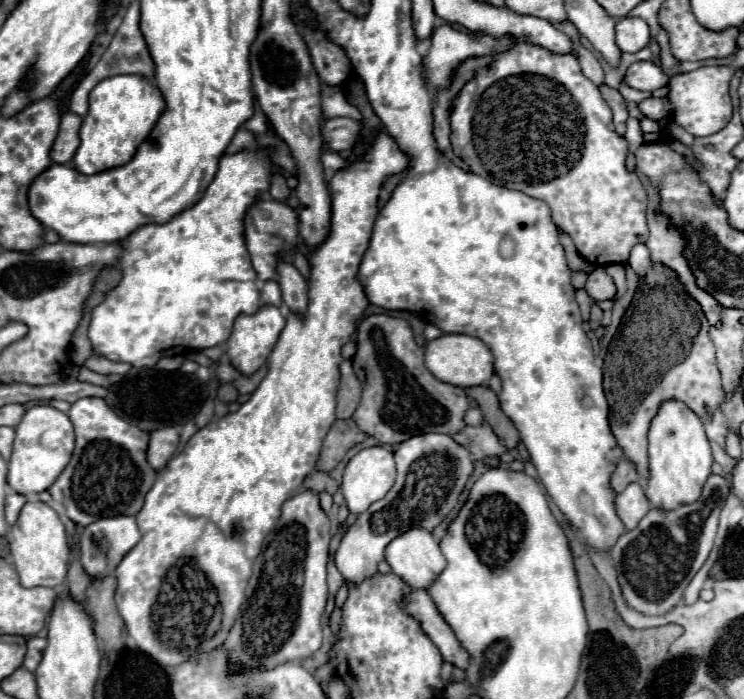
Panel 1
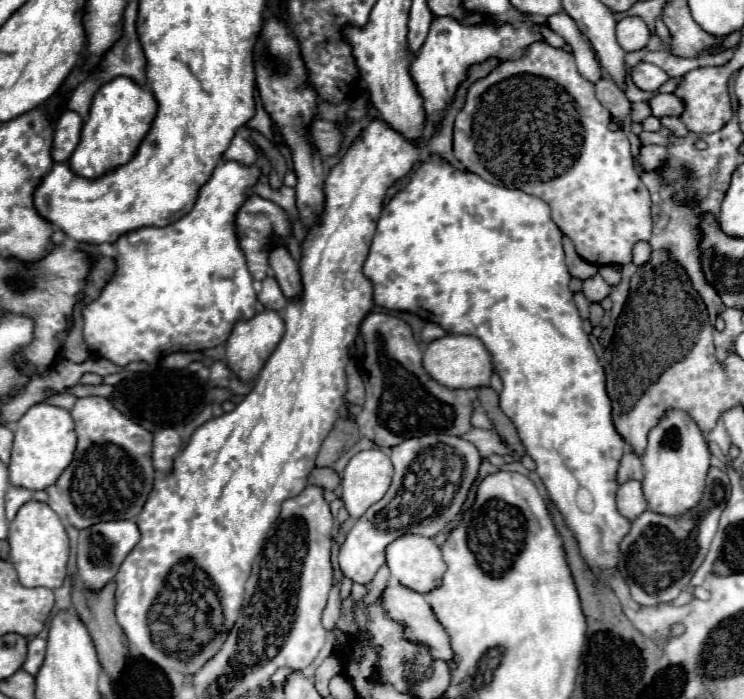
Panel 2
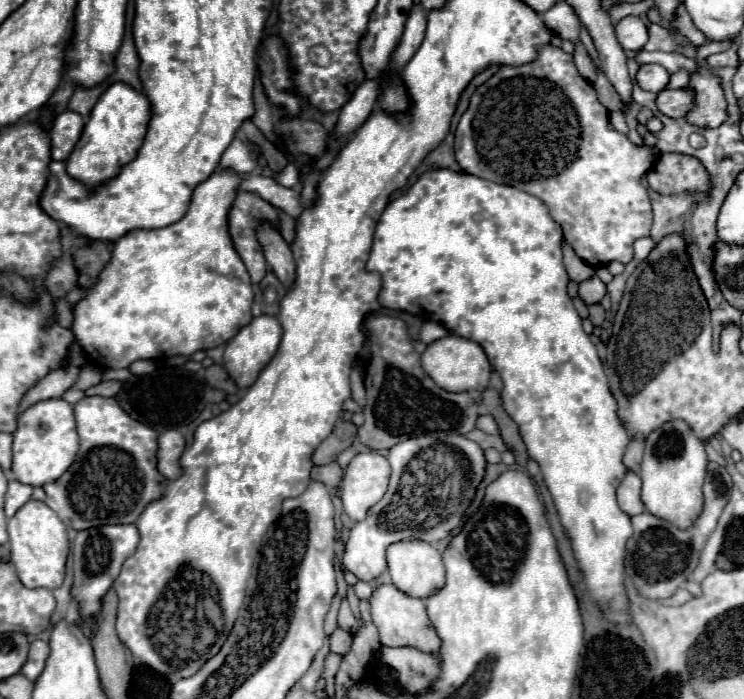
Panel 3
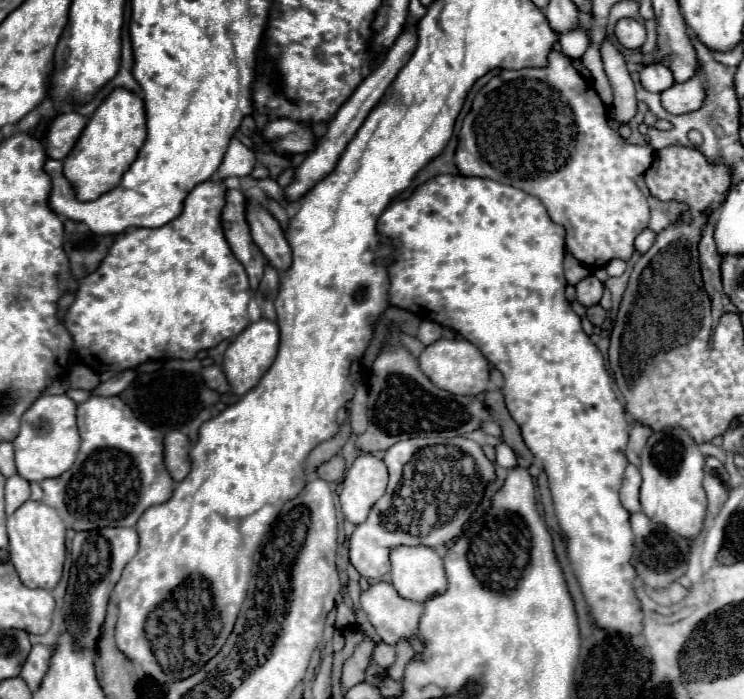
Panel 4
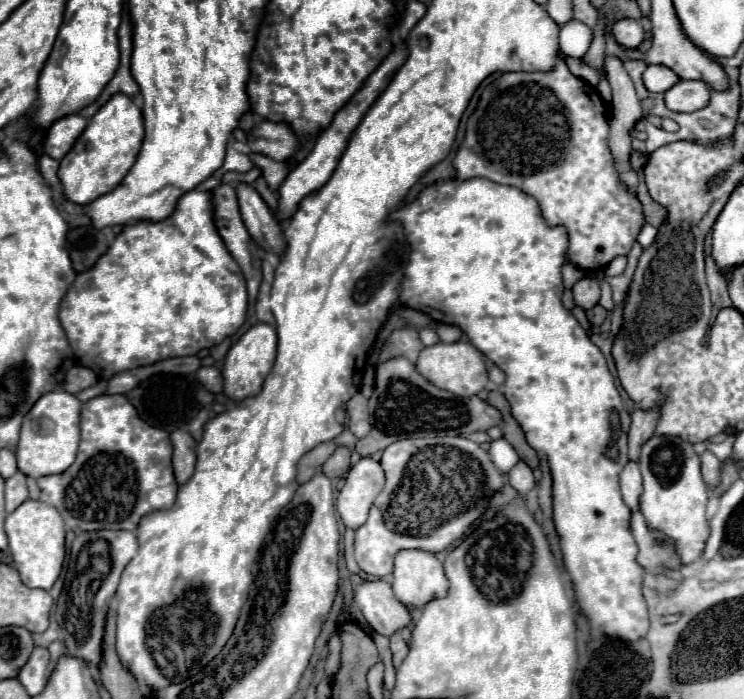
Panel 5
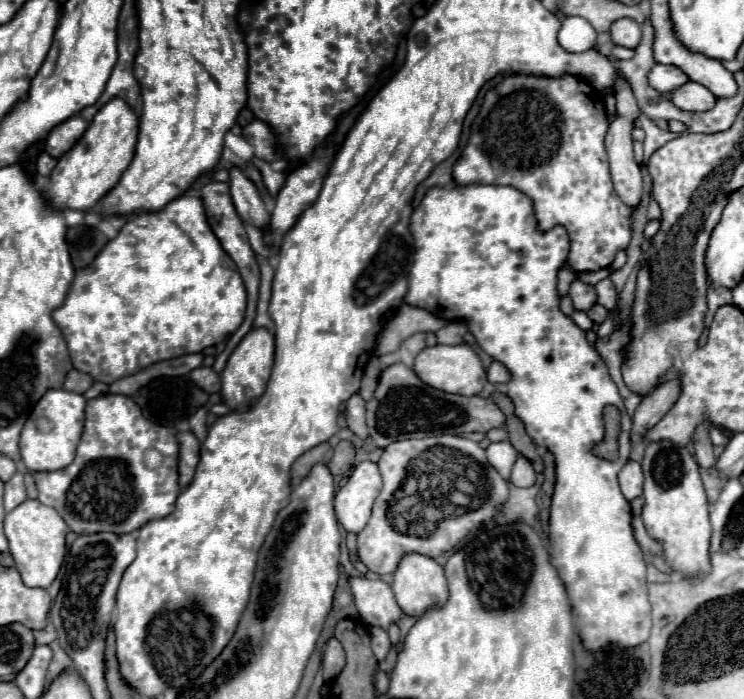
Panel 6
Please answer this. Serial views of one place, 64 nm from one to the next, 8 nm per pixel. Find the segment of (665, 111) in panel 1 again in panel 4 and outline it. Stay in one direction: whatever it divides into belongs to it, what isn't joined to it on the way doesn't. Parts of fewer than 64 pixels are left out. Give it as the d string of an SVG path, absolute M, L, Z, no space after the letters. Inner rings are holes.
M694 76L692 80L684 82L684 84L674 84L668 90L664 90L662 94L662 108L670 114L688 114L698 110L704 104L706 92L702 86L702 80L698 76Z

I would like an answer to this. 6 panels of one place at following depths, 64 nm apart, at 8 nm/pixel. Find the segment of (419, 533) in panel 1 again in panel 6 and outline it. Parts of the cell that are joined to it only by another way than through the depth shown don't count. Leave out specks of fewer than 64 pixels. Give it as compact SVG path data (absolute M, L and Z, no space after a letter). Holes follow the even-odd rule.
M404 554L396 572L394 572L394 582L392 582L392 592L396 596L398 606L402 608L404 614L408 616L422 616L430 606L442 606L448 598L448 588L446 588L446 576L444 568L434 560L426 558L424 554Z

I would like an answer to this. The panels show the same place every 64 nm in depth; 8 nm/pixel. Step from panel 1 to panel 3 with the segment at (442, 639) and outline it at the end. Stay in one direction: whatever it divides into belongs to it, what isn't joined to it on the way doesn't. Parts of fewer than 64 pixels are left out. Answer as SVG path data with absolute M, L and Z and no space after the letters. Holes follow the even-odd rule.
M380 584L370 596L370 604L372 604L374 624L380 632L380 642L384 646L410 646L426 654L440 654L442 640L438 638L434 626L430 626L430 618L426 614L426 602L422 598L408 596L394 584Z

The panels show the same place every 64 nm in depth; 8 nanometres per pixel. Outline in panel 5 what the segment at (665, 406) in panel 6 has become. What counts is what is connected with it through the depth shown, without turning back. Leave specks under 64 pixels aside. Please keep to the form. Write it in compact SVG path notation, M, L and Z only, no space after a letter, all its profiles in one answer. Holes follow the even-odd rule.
M634 410L632 412L632 426L628 432L628 458L632 462L640 460L640 448L654 434L656 420L658 420L656 410L650 410L650 412Z

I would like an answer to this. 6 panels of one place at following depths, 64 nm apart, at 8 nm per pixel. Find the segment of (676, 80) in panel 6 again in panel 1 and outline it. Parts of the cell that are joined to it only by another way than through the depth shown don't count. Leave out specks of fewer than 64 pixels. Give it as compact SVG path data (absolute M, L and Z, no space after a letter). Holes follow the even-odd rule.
M648 60L648 62L634 62L626 70L626 76L622 82L630 88L636 88L636 90L654 92L654 90L668 84L668 76L660 70L660 66L656 66L654 62Z

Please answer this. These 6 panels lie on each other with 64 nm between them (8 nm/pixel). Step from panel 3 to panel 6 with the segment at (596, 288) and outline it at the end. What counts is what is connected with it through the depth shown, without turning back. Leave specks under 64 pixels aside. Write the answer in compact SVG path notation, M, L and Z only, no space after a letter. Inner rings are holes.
M574 280L572 286L570 286L570 298L574 302L574 308L576 310L590 310L596 300L598 300L598 294L596 294L596 288L590 286L590 284L584 284L582 280Z

